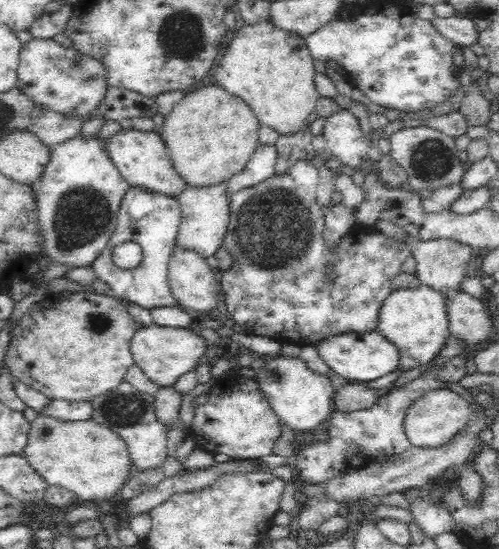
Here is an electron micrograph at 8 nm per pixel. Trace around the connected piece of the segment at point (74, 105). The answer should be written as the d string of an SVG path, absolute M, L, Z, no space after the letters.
M33 38L23 43L17 74L19 91L28 95L35 106L76 117L82 122L94 119L94 111L102 103L109 88L106 70L101 59L82 55L73 47L64 48L53 38Z

